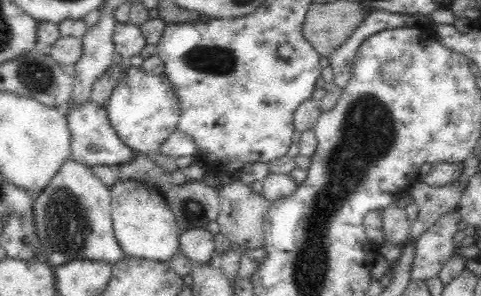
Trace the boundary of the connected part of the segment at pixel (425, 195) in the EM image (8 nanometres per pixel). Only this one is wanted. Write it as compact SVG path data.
M415 181L408 190L411 200L417 205L418 217L411 223L412 240L421 236L430 226L449 211L457 208L463 190L459 181L432 187L423 181Z

